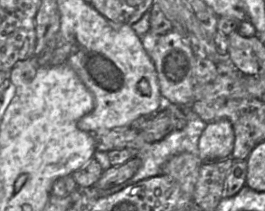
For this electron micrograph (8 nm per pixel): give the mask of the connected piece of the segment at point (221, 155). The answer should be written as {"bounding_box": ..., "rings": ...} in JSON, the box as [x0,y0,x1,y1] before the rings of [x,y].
{"bounding_box":[198,119,234,162],"rings":[[[228,119],[207,123],[198,143],[200,159],[209,162],[230,157],[234,140],[234,130]]]}

